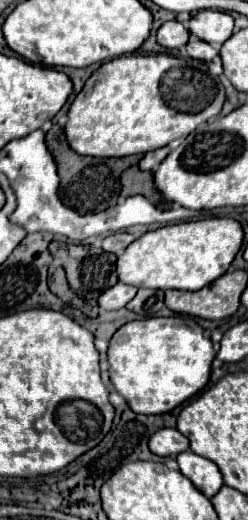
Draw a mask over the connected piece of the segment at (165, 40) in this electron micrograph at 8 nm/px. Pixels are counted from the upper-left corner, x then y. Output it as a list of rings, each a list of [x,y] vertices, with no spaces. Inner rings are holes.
[[[167,21],[157,31],[157,43],[167,49],[181,49],[189,41],[189,29],[179,21]]]

